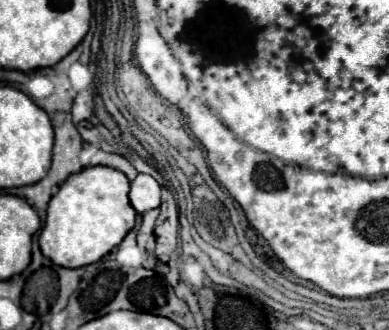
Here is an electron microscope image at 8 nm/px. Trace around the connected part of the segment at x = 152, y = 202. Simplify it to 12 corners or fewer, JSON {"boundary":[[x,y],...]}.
{"boundary":[[138,174],[130,204],[138,214],[160,206],[160,184]]}

